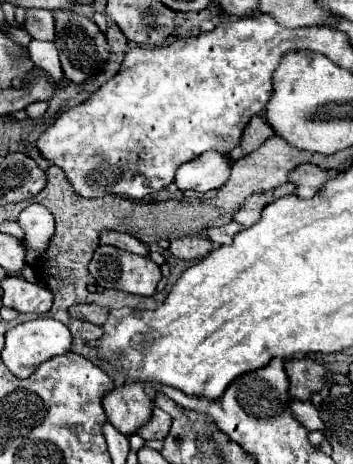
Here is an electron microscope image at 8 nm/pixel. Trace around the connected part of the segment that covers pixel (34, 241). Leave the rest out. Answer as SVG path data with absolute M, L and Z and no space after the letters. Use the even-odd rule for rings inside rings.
M26 207L18 215L18 225L24 231L24 245L28 249L28 265L38 259L54 237L54 217L46 207Z

